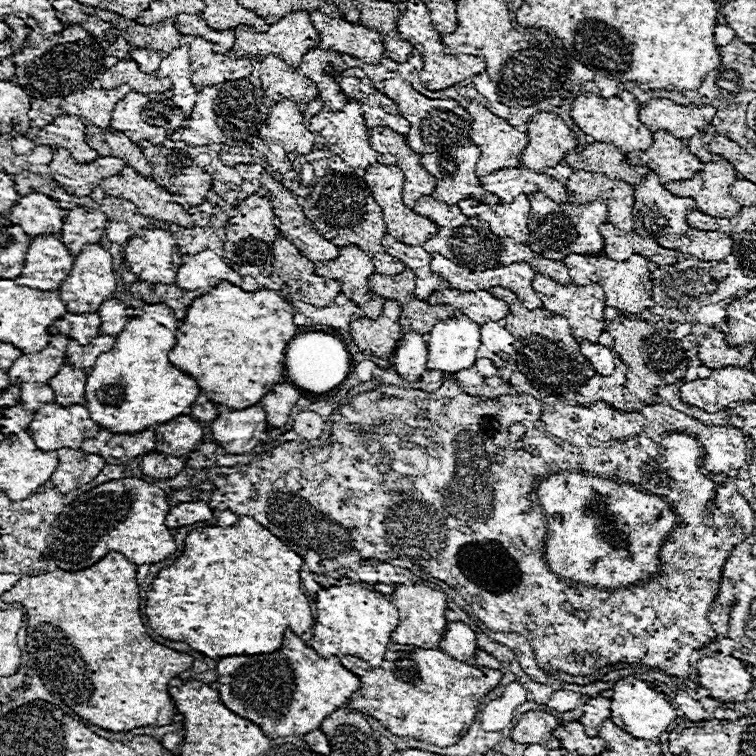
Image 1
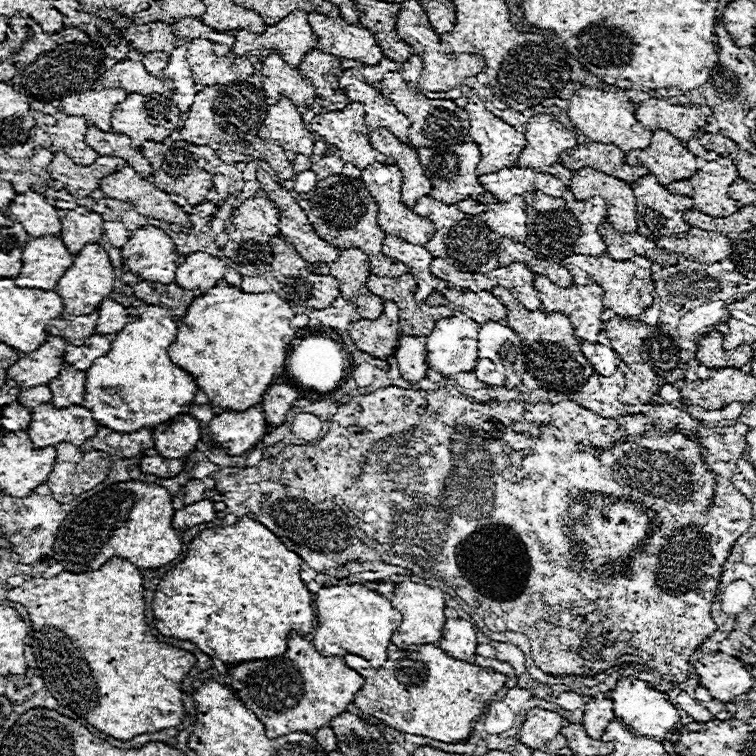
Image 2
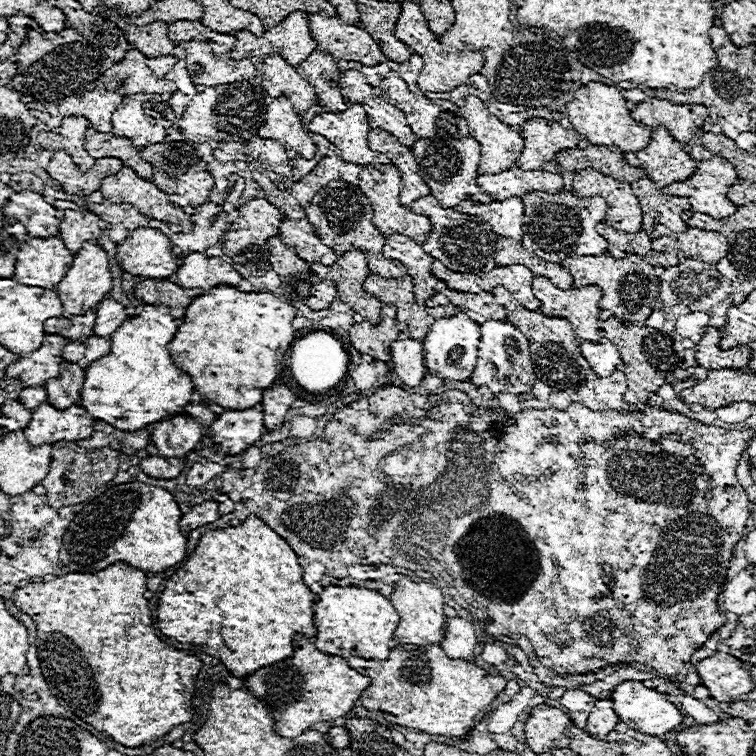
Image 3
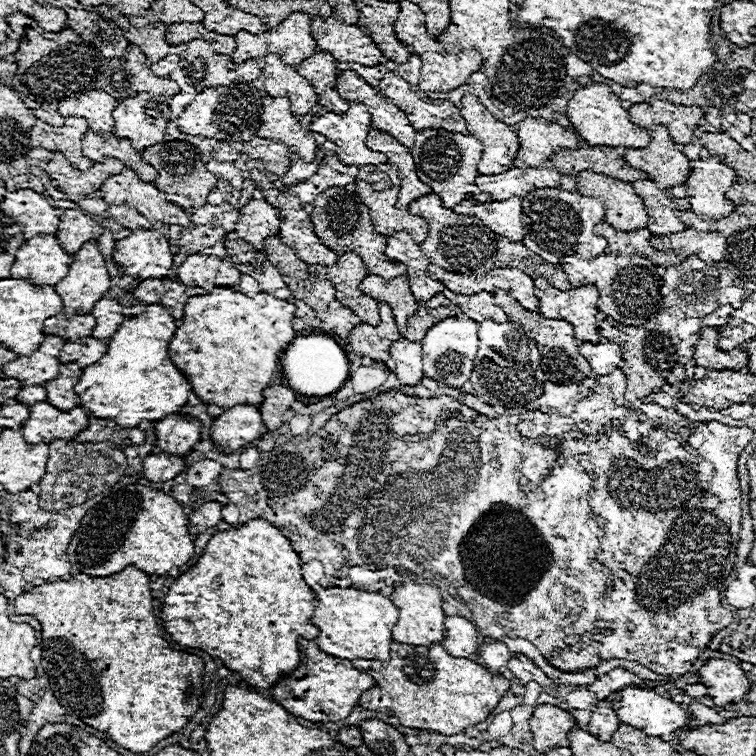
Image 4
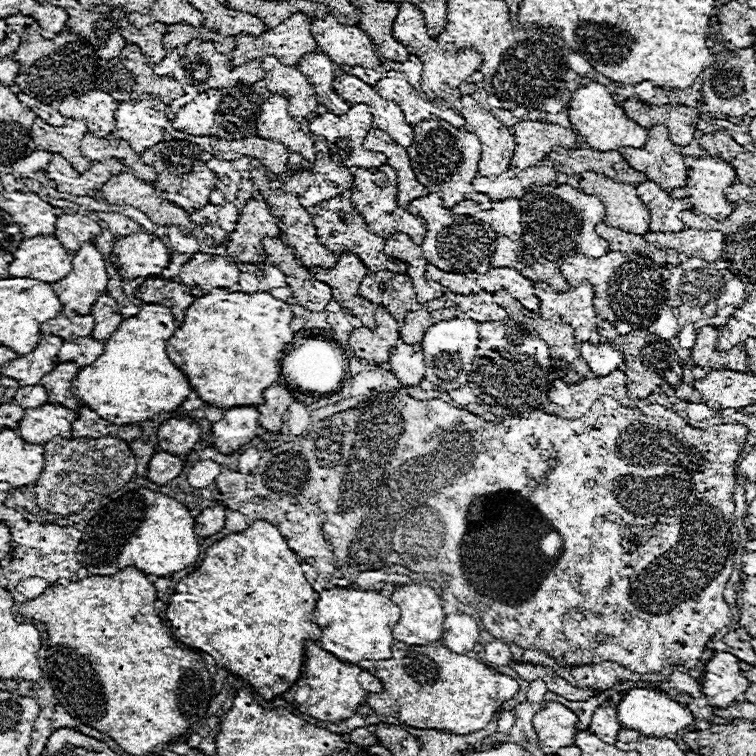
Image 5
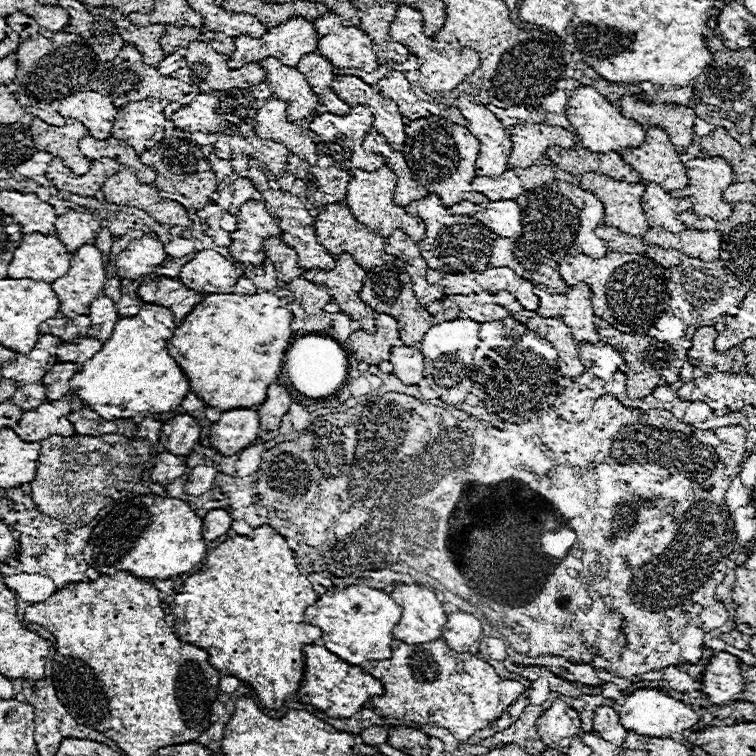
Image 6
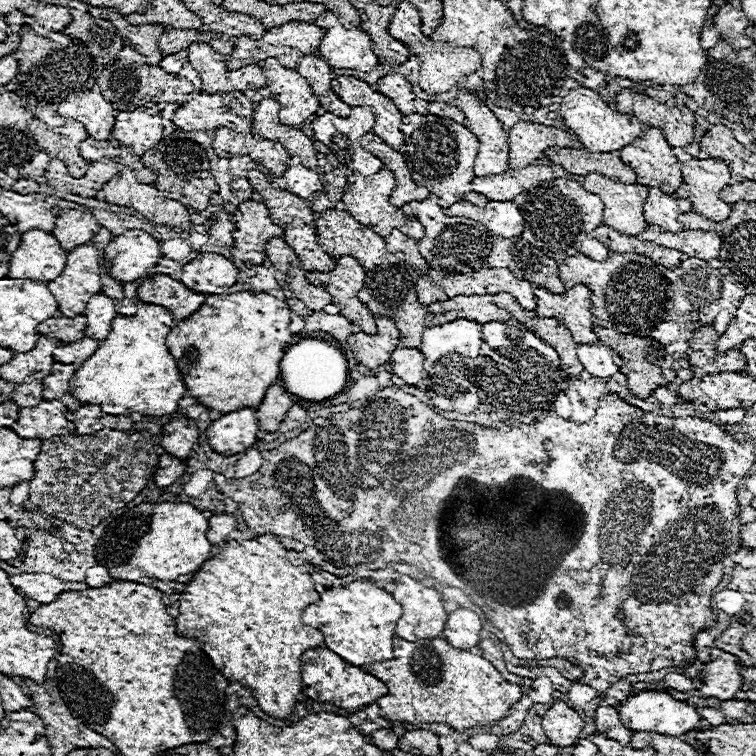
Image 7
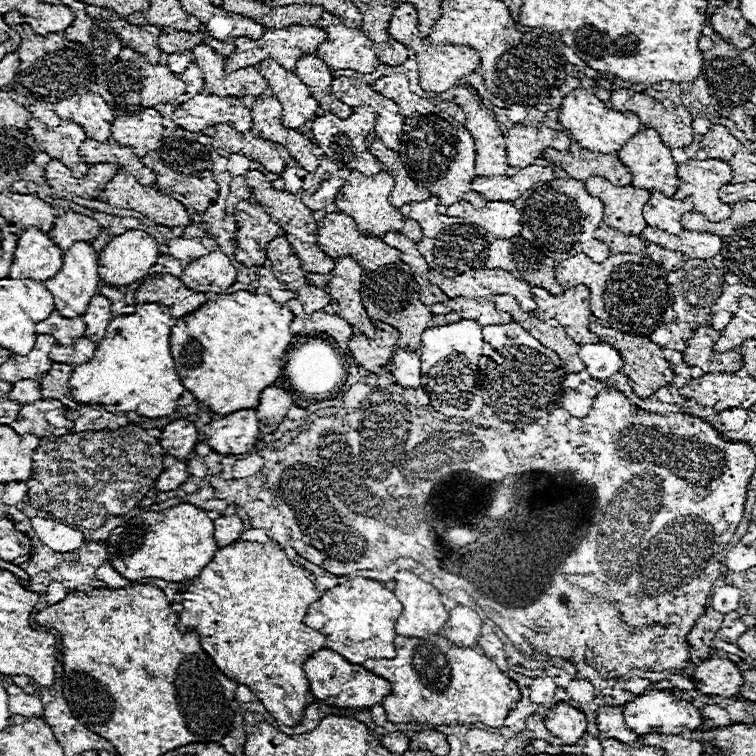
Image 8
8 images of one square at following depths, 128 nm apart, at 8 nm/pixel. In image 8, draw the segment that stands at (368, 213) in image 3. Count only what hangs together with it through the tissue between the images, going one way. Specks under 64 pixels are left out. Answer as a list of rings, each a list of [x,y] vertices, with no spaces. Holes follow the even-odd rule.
[[[334,212],[328,214],[326,218],[318,220],[318,246],[322,248],[322,252],[326,252],[326,256],[330,258],[342,258],[342,256],[350,256],[354,258],[364,270],[374,270],[374,268],[382,268],[382,264],[396,264],[400,262],[400,252],[394,250],[392,246],[384,244],[380,238],[372,238],[372,236],[362,236],[356,230],[356,222],[342,212]]]

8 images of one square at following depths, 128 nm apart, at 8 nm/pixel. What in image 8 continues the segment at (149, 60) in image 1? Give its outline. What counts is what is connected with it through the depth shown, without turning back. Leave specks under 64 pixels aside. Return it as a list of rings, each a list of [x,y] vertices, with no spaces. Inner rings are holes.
[[[176,52],[176,54],[168,54],[166,56],[166,66],[172,72],[178,72],[178,74],[182,74],[188,68],[190,62],[192,62],[192,58],[186,52]]]

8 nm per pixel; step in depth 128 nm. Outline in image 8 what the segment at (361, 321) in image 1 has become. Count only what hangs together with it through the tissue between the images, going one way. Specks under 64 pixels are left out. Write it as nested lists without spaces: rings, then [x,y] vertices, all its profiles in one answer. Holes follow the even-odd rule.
[[[374,322],[376,326],[376,338],[370,340],[364,334],[352,336],[348,340],[348,350],[356,364],[368,372],[374,372],[376,368],[382,368],[396,352],[396,340],[398,330],[384,322]]]

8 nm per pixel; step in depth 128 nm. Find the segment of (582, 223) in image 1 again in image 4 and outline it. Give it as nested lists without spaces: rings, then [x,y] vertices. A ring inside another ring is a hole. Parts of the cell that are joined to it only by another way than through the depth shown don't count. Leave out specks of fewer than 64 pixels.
[[[540,188],[522,198],[522,226],[524,240],[532,252],[538,252],[550,264],[558,264],[566,252],[578,252],[578,256],[600,256],[608,248],[608,240],[594,234],[594,226],[604,220],[604,204],[598,198],[582,196],[560,188]]]

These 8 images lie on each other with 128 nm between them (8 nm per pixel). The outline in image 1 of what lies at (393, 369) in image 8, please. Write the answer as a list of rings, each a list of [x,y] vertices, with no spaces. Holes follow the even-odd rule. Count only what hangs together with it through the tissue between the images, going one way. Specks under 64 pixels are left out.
[[[402,334],[394,352],[394,368],[408,382],[418,382],[422,378],[426,370],[426,342],[420,334]]]

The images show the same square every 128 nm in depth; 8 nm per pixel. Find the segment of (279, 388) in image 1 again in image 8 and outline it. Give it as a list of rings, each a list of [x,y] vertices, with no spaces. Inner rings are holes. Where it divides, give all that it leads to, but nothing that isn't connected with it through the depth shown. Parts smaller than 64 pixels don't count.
[[[268,386],[260,394],[260,404],[256,406],[258,426],[262,434],[272,434],[280,426],[280,422],[286,418],[288,408],[292,406],[292,398],[286,390]]]

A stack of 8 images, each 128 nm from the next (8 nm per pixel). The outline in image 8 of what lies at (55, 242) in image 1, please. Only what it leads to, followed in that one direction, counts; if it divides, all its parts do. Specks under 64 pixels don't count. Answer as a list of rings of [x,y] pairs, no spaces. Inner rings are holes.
[[[28,228],[18,236],[14,250],[14,260],[10,266],[10,278],[30,278],[48,280],[62,268],[62,252],[48,238],[46,232],[38,228]]]

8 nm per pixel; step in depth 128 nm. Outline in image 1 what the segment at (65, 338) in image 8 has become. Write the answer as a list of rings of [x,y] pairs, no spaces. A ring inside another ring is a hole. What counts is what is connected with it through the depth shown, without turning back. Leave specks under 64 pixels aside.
[[[70,314],[62,316],[52,324],[58,334],[64,334],[68,338],[76,340],[78,344],[90,344],[92,338],[100,334],[100,316],[94,314]]]

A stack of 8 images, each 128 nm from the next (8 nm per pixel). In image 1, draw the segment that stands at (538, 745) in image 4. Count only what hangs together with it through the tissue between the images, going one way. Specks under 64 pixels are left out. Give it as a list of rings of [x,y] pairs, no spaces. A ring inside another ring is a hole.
[[[526,712],[522,714],[522,718],[518,720],[518,724],[512,728],[510,738],[516,740],[518,744],[540,744],[546,750],[554,750],[554,748],[562,748],[562,744],[558,740],[552,738],[552,732],[560,726],[558,718],[548,714],[548,712]]]

